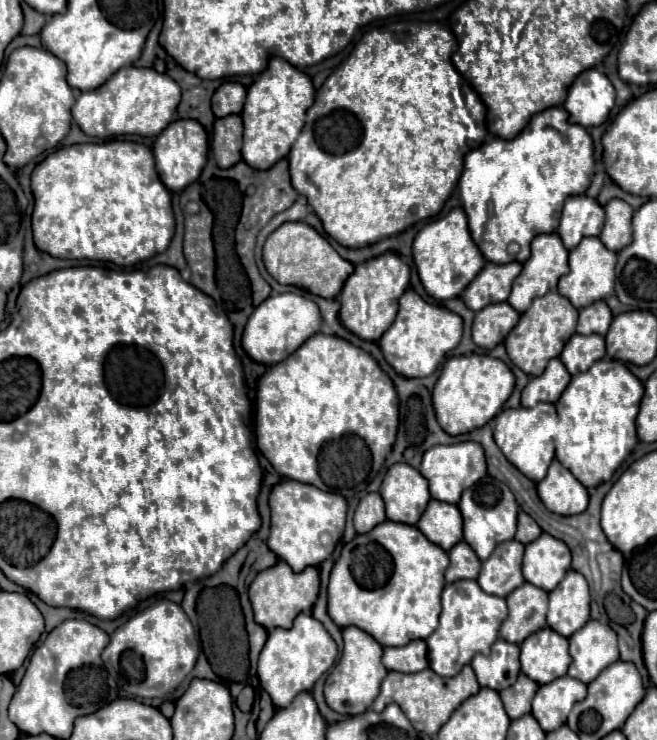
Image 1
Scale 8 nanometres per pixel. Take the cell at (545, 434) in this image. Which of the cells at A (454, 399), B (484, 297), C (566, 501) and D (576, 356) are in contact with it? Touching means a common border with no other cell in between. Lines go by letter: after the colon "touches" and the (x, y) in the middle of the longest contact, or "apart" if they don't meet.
A: touches (496, 414)
B: apart
C: touches (547, 471)
D: apart

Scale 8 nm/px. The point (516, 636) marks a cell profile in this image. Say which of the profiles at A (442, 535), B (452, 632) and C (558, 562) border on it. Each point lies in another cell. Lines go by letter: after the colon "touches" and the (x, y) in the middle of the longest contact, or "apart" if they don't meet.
A: apart
B: touches (505, 617)
C: touches (537, 586)

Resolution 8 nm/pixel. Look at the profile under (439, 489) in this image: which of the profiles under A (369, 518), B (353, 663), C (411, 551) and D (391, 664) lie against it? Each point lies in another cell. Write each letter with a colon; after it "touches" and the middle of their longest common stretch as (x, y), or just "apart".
A: apart
B: apart
C: apart
D: apart

